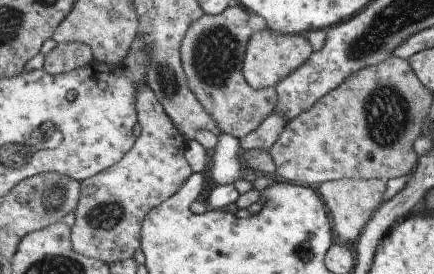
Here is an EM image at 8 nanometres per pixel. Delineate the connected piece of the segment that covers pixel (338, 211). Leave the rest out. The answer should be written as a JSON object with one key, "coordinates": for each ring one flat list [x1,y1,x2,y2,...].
{"coordinates":[[341,179,321,183,315,190,320,192,321,200,328,205,332,215,333,228,341,240,355,242,363,233,365,223,371,218,382,202,386,183,379,179]]}

